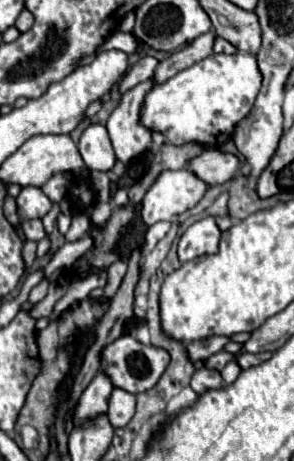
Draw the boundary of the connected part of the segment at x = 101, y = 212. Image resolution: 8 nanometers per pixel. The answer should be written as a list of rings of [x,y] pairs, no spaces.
[[[95,202],[95,210],[93,210],[93,214],[91,214],[91,220],[93,220],[95,224],[103,226],[103,222],[109,218],[109,214],[111,214],[111,202],[105,204],[105,206],[97,206],[97,202]]]

